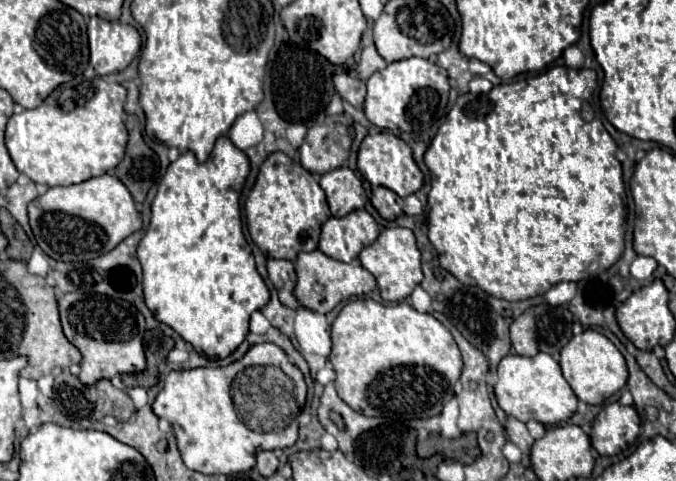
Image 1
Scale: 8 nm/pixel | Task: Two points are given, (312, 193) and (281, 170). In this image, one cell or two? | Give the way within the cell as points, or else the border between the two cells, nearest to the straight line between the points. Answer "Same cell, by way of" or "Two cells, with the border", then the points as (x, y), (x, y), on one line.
Same cell, by way of (297, 181)

